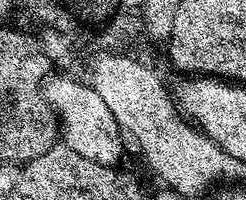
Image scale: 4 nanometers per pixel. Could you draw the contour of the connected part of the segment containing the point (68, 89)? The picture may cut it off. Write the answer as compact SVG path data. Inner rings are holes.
M53 77L43 84L42 95L60 122L61 144L85 159L92 159L102 165L117 166L122 157L124 137L104 99L100 99L100 95L96 95L96 91L85 80L73 81L70 77Z

